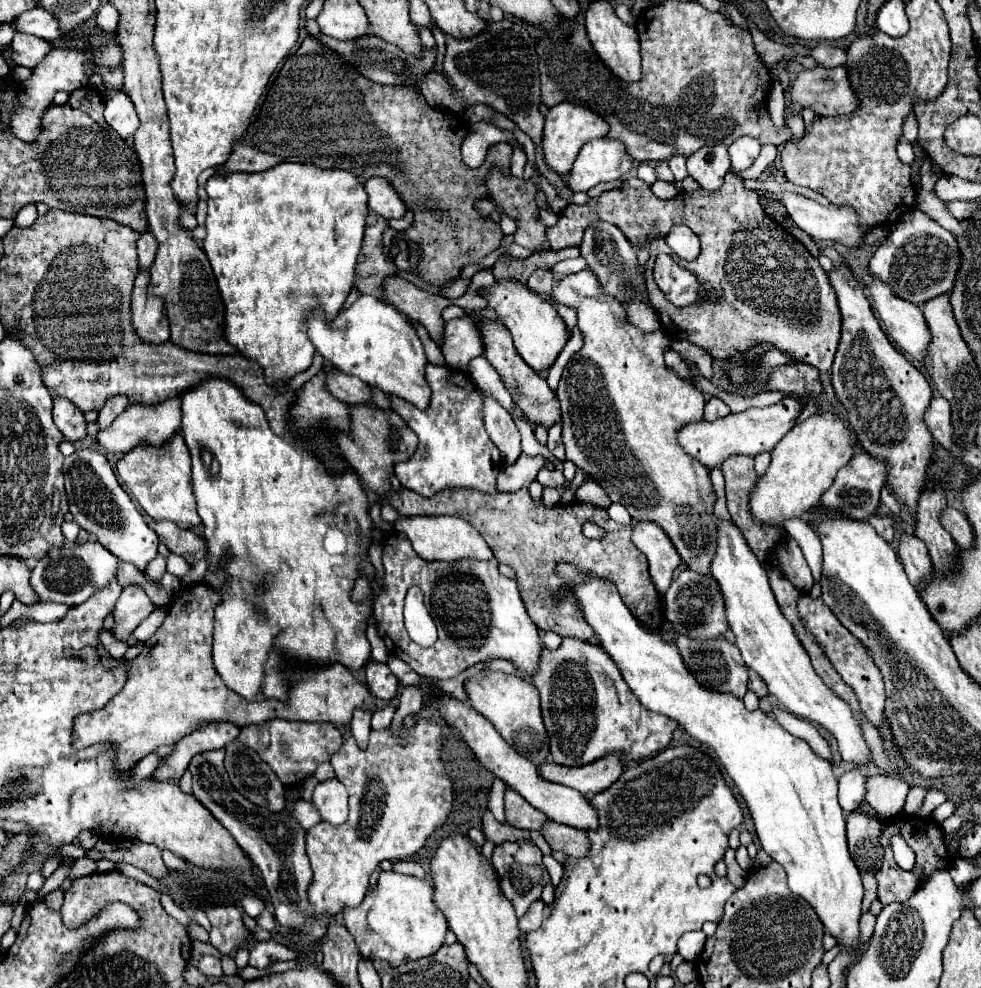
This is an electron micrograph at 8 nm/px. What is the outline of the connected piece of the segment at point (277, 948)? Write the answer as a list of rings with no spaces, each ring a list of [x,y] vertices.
[[[274,940],[256,942],[256,946],[250,950],[250,966],[258,970],[270,968],[272,962],[276,960],[292,960],[292,958],[296,958],[296,954]]]

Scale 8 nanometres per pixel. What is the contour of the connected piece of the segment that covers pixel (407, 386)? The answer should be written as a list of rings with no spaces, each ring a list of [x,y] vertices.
[[[358,296],[358,300],[348,310],[342,310],[332,322],[326,322],[322,310],[316,310],[308,318],[308,336],[316,350],[336,368],[342,368],[342,372],[350,372],[350,376],[358,376],[366,384],[390,396],[400,396],[418,408],[428,408],[428,360],[422,342],[416,330],[410,328],[408,318],[392,304],[384,304],[374,296]]]

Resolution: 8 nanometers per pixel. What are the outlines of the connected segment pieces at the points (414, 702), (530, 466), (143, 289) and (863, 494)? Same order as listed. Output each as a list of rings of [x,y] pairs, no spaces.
[[[420,684],[406,686],[406,688],[402,690],[399,696],[399,706],[390,724],[395,736],[400,734],[400,729],[406,714],[420,712],[420,708],[422,708],[422,700],[424,700],[424,690],[422,690]]]
[[[522,454],[514,466],[506,466],[500,474],[498,474],[498,492],[510,492],[510,490],[518,490],[522,486],[528,486],[538,470],[544,468],[544,460],[540,460],[540,456],[526,456]]]
[[[140,272],[132,292],[132,328],[142,338],[142,342],[164,344],[170,340],[170,328],[164,316],[164,300],[158,296],[148,296],[150,274]]]
[[[856,454],[838,474],[832,488],[822,496],[820,504],[824,508],[832,508],[844,516],[852,516],[856,520],[866,520],[870,514],[876,512],[880,504],[880,490],[886,484],[888,466],[882,458],[874,458],[870,454]]]

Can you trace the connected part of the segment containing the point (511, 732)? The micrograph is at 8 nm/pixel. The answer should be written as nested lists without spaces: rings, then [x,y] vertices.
[[[490,672],[486,678],[482,674],[474,674],[472,680],[466,680],[464,688],[472,708],[478,714],[482,714],[518,754],[522,754],[536,766],[546,762],[550,754],[550,744],[548,744],[548,734],[542,722],[540,696],[532,682],[522,680],[516,674]]]

